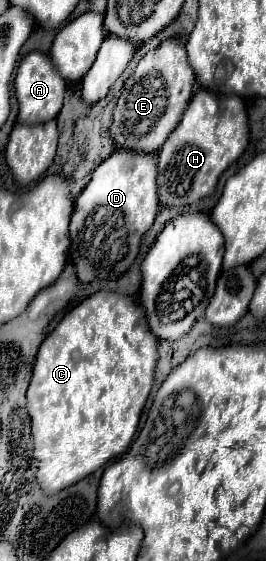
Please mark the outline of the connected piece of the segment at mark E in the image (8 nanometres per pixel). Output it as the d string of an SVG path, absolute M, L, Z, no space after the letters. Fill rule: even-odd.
M171 37L163 41L157 49L149 51L133 75L125 81L121 97L113 111L113 125L109 127L111 139L121 149L157 153L169 133L181 121L181 115L193 95L195 75L187 61L187 51L181 39ZM133 141L133 143L131 143Z

